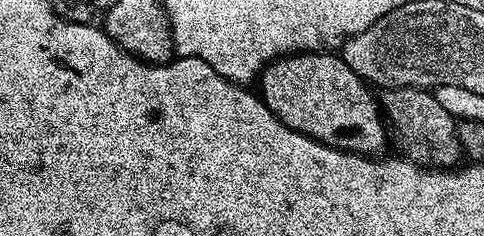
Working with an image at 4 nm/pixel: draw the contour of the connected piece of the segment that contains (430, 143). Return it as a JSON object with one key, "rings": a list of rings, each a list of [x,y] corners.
{"rings":[[[423,88],[387,89],[380,98],[381,111],[393,135],[398,136],[403,157],[420,167],[451,169],[461,163],[463,152],[457,136],[457,120],[439,105],[433,91]]]}

